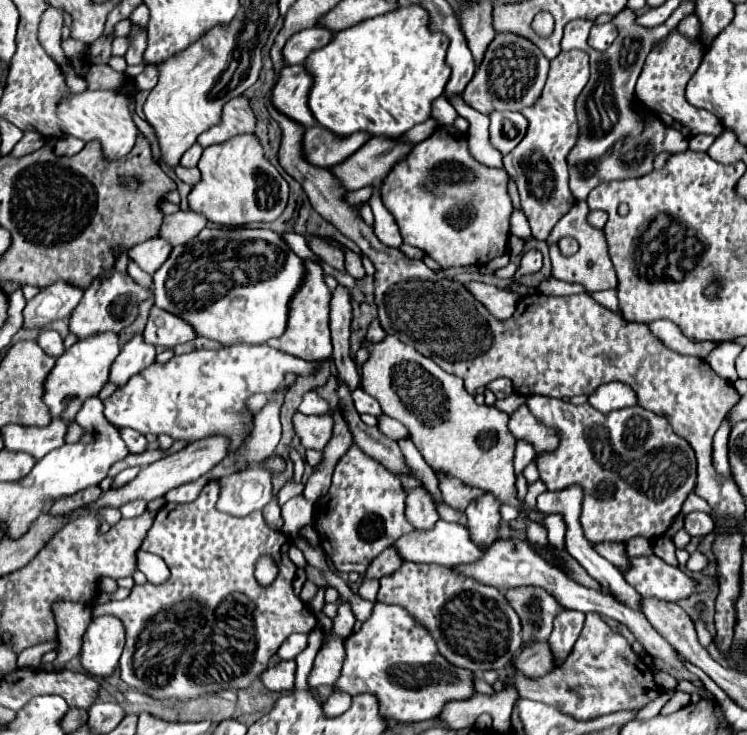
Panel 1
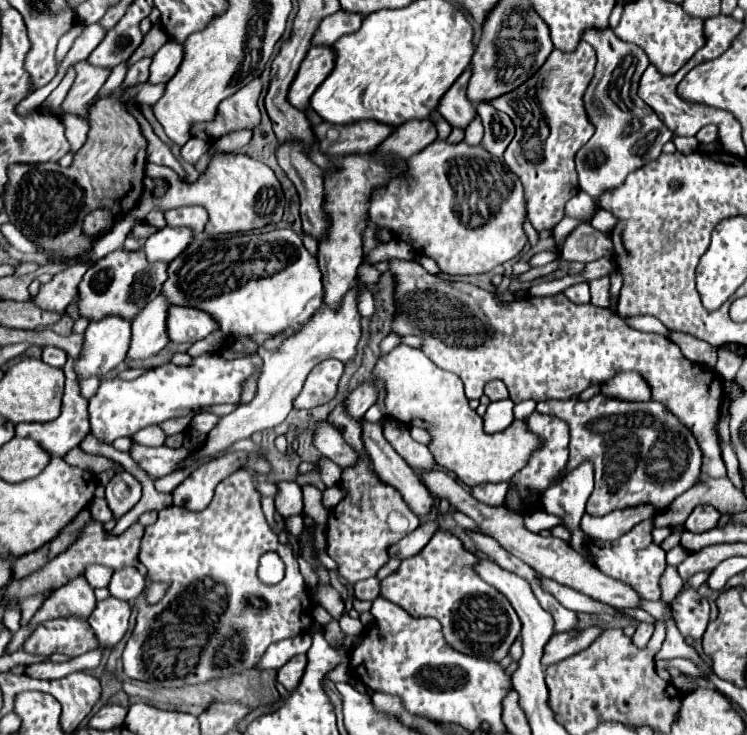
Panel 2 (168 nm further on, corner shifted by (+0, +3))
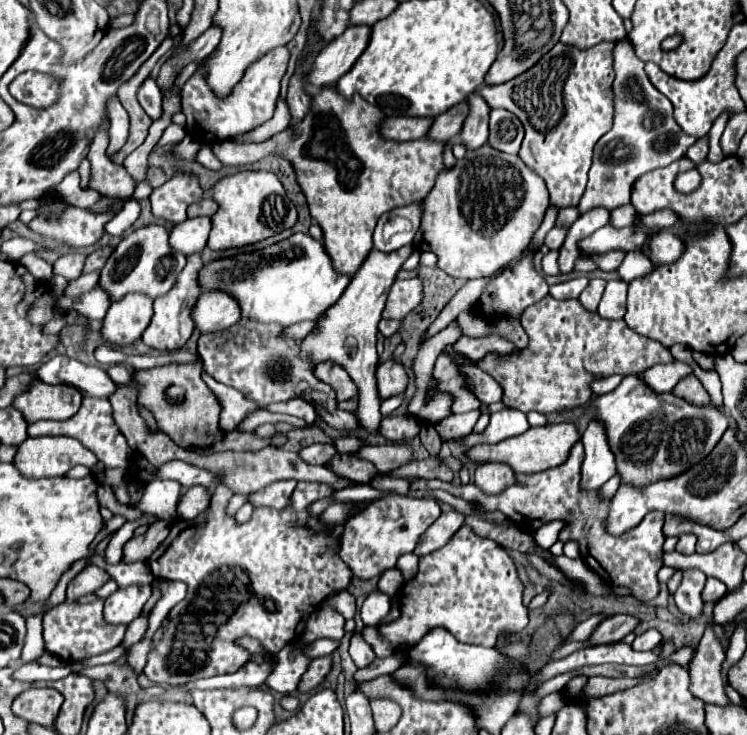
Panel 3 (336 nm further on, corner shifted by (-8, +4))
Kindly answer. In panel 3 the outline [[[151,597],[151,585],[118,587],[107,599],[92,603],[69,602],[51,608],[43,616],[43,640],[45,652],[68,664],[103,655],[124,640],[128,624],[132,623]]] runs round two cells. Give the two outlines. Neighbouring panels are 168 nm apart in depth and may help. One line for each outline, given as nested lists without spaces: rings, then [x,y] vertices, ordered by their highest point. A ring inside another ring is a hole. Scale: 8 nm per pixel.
[[[151,585],[118,587],[105,599],[103,614],[106,622],[113,624],[132,623],[151,597]]]
[[[96,599],[92,603],[69,602],[51,608],[43,616],[43,640],[45,652],[68,664],[84,661],[90,657],[103,655],[124,640],[128,625],[106,622],[103,614],[105,600]]]

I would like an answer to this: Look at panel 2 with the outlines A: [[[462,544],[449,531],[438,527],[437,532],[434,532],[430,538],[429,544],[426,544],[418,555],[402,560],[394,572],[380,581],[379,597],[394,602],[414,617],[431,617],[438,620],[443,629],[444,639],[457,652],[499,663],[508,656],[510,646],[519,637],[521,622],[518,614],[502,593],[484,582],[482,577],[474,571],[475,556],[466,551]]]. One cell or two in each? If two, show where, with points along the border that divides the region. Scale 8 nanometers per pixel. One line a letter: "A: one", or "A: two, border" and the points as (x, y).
A: one

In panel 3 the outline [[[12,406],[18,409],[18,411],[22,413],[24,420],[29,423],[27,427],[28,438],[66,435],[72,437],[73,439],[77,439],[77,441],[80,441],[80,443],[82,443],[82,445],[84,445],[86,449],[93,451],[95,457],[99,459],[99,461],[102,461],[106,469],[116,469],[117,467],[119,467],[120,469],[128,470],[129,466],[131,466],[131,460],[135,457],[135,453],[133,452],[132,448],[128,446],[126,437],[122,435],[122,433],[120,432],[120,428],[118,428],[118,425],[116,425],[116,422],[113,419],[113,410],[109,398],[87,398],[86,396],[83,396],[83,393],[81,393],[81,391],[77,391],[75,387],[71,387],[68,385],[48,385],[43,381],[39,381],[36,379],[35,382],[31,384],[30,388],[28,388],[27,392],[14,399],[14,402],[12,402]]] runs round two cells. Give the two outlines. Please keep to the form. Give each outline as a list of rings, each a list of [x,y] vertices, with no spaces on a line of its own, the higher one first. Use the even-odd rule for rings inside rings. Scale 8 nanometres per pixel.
[[[35,380],[27,392],[14,399],[12,406],[22,413],[27,423],[36,423],[40,420],[64,421],[78,413],[83,401],[83,393],[68,385],[48,385],[43,381]]]
[[[83,396],[82,404],[76,415],[64,421],[40,420],[28,424],[27,434],[28,438],[66,435],[77,439],[86,449],[94,452],[95,457],[102,461],[106,469],[119,467],[128,470],[131,466],[131,460],[135,457],[135,453],[126,442],[126,437],[122,435],[120,428],[113,419],[113,410],[109,398],[87,398]]]

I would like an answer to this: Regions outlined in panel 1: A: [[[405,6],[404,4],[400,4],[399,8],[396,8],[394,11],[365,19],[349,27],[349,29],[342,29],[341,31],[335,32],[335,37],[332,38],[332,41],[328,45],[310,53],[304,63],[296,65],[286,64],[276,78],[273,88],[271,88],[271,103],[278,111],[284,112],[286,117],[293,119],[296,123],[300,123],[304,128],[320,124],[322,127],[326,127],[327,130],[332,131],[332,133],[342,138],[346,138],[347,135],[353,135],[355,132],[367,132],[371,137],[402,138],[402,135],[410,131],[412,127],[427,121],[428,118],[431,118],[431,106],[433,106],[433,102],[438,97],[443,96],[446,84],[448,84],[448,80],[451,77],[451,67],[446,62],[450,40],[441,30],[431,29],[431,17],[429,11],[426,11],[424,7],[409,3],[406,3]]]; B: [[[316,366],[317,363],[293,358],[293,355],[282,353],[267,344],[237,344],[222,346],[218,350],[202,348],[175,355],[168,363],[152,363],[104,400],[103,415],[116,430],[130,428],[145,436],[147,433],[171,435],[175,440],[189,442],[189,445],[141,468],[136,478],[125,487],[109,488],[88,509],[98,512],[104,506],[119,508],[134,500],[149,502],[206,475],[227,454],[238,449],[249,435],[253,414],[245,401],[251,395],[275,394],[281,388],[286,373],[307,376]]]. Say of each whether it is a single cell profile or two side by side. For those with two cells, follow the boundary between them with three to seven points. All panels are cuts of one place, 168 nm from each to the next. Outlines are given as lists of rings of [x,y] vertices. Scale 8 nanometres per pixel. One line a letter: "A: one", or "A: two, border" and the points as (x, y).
A: two, border (304, 63), (312, 78), (307, 105), (317, 123)
B: two, border (189, 443), (211, 434), (223, 434), (229, 441), (229, 453)

